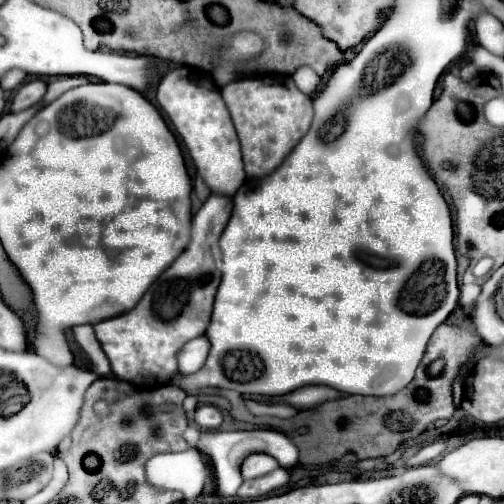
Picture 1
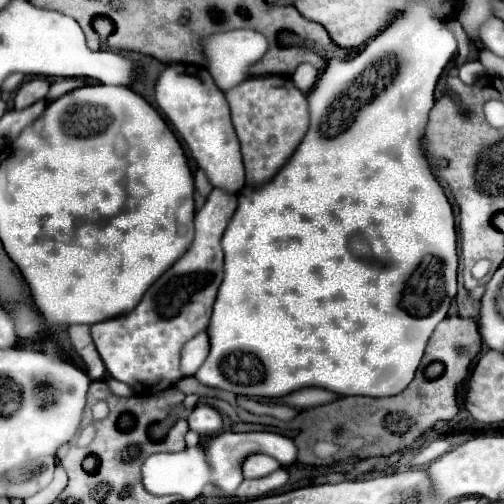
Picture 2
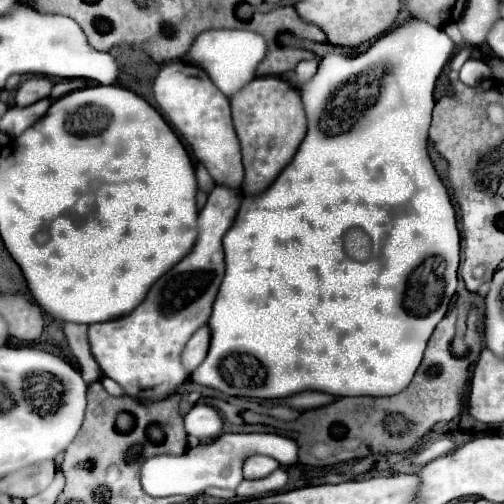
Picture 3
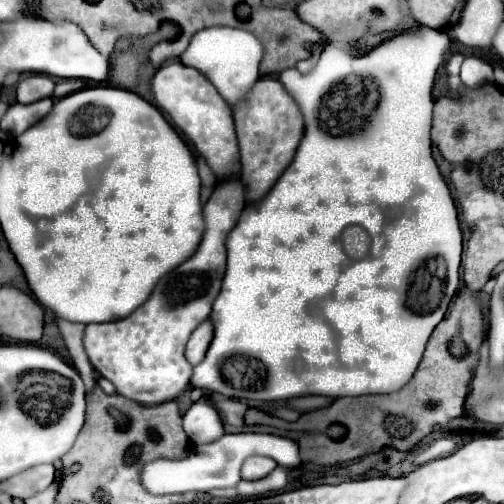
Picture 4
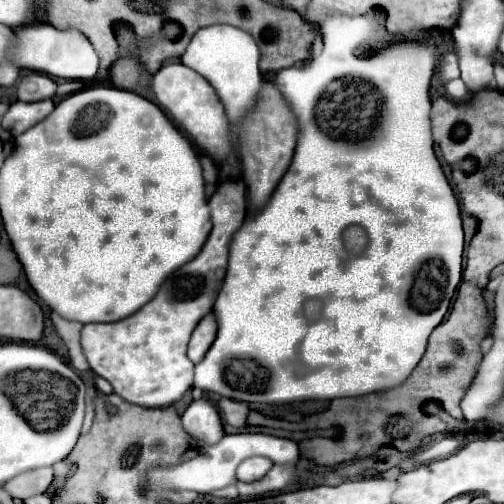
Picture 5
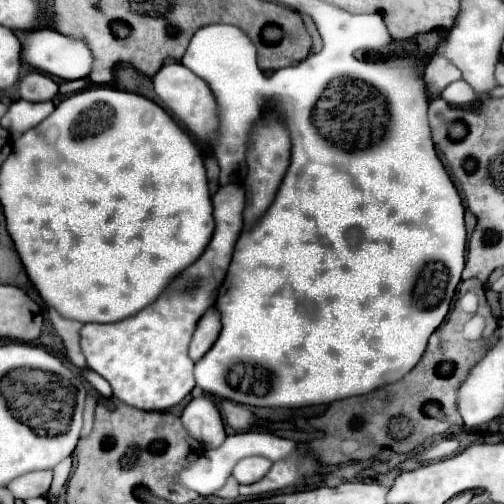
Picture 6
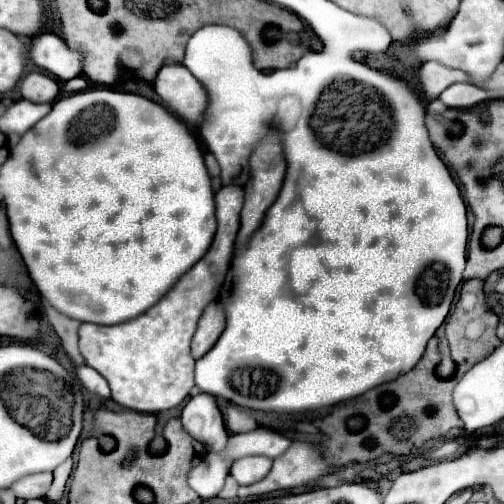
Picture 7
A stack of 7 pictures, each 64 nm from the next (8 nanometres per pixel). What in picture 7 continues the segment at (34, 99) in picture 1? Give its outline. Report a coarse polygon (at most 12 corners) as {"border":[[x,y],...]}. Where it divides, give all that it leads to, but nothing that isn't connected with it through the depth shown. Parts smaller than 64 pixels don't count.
{"border":[[30,72],[20,84],[22,98],[44,104],[60,86],[48,74]]}

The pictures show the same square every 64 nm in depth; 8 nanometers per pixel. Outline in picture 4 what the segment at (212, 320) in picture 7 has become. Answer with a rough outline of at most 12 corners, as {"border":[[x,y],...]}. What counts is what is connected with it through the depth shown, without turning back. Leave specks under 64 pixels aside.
{"border":[[212,322],[192,332],[186,344],[186,360],[202,362],[214,336]]}

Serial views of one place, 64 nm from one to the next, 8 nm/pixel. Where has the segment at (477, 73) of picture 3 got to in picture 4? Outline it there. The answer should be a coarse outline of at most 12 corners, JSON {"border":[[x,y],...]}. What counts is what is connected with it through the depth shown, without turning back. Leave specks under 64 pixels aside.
{"border":[[468,54],[460,80],[468,88],[494,82],[492,64]]}

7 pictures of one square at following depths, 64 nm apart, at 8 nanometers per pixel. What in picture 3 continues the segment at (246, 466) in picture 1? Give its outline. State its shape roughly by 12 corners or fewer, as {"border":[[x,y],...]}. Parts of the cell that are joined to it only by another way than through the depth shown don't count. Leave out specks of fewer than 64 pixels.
{"border":[[250,456],[244,478],[264,478],[280,464],[268,456]]}

